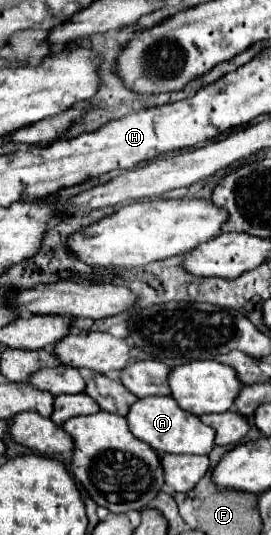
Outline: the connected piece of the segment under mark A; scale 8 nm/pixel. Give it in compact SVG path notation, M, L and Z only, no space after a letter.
M142 397L130 405L128 429L140 441L146 441L156 453L192 453L208 455L214 447L214 429L204 425L196 415L182 411L172 397Z

